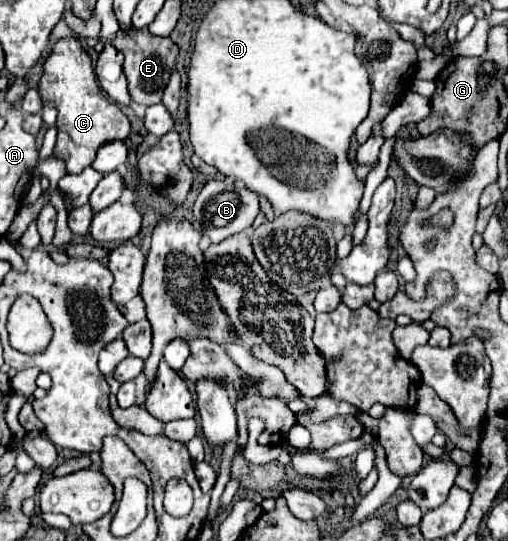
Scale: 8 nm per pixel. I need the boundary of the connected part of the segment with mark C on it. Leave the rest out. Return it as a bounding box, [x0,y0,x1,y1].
[38,36,130,174]

